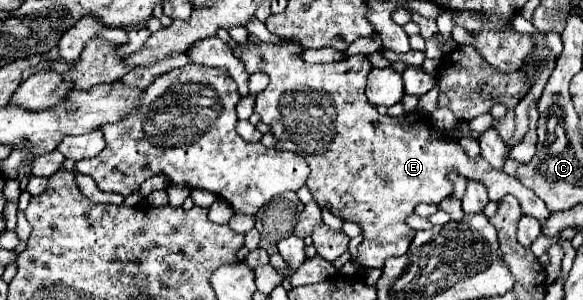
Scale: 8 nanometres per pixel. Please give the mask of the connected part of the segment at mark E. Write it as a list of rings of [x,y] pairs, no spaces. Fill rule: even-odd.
[[[282,40],[282,44],[266,44],[266,42],[246,42],[234,48],[234,54],[246,66],[246,72],[266,72],[270,76],[268,88],[256,96],[256,112],[262,116],[272,128],[272,134],[278,138],[278,150],[290,150],[302,158],[306,158],[310,176],[306,186],[310,188],[314,200],[320,206],[330,208],[338,218],[358,222],[364,230],[364,242],[358,250],[358,262],[364,268],[382,268],[386,258],[402,256],[408,252],[408,246],[414,238],[414,230],[406,224],[406,218],[414,212],[416,204],[439,204],[442,198],[450,196],[452,184],[446,174],[450,168],[456,168],[460,176],[470,180],[480,180],[488,188],[488,198],[498,202],[502,196],[512,194],[518,198],[522,212],[532,214],[534,218],[546,222],[550,212],[544,202],[536,198],[520,180],[494,170],[482,156],[470,160],[458,142],[452,142],[448,134],[442,134],[434,128],[432,120],[420,116],[418,112],[404,114],[400,118],[392,118],[388,114],[378,114],[374,106],[370,106],[364,88],[366,74],[372,70],[372,64],[364,54],[350,56],[338,64],[308,64],[302,60],[302,44],[298,40]]]

